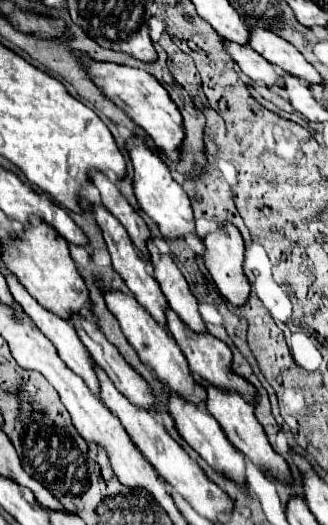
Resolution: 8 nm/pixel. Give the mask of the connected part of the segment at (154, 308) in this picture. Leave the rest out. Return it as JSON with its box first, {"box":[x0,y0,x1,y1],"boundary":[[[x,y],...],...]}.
{"box":[94,206,168,328],"boundary":[[[94,206],[94,214],[96,214],[96,222],[104,234],[104,240],[106,240],[106,246],[110,250],[110,256],[112,256],[112,266],[114,270],[120,274],[120,278],[126,282],[126,286],[130,288],[130,292],[136,296],[136,300],[150,312],[150,316],[162,326],[166,328],[166,312],[168,312],[168,304],[166,304],[166,298],[162,296],[162,290],[158,288],[158,282],[154,280],[154,276],[150,276],[150,270],[146,266],[146,262],[138,256],[138,252],[134,250],[130,238],[128,238],[128,232],[124,230],[124,226],[106,210],[106,208],[100,208],[100,206]]]}

